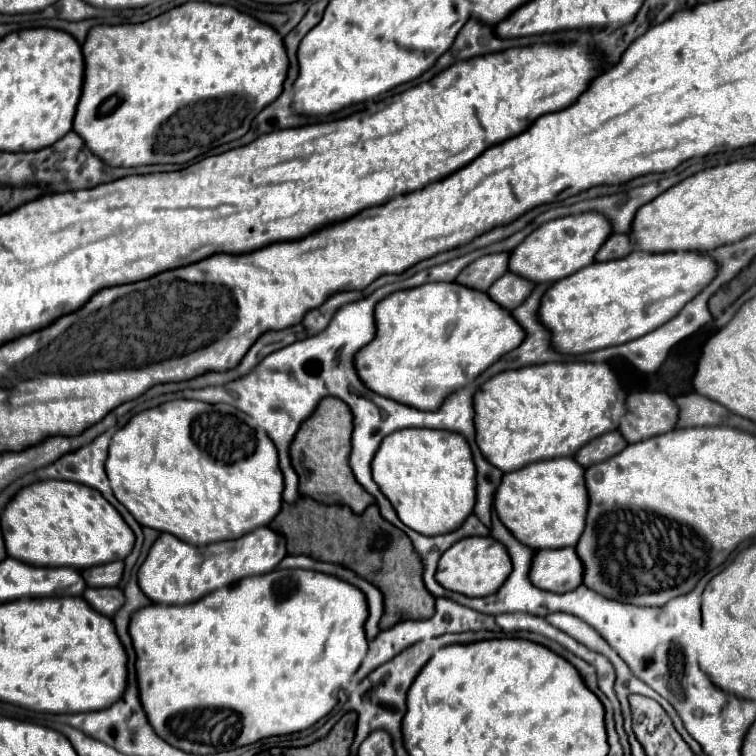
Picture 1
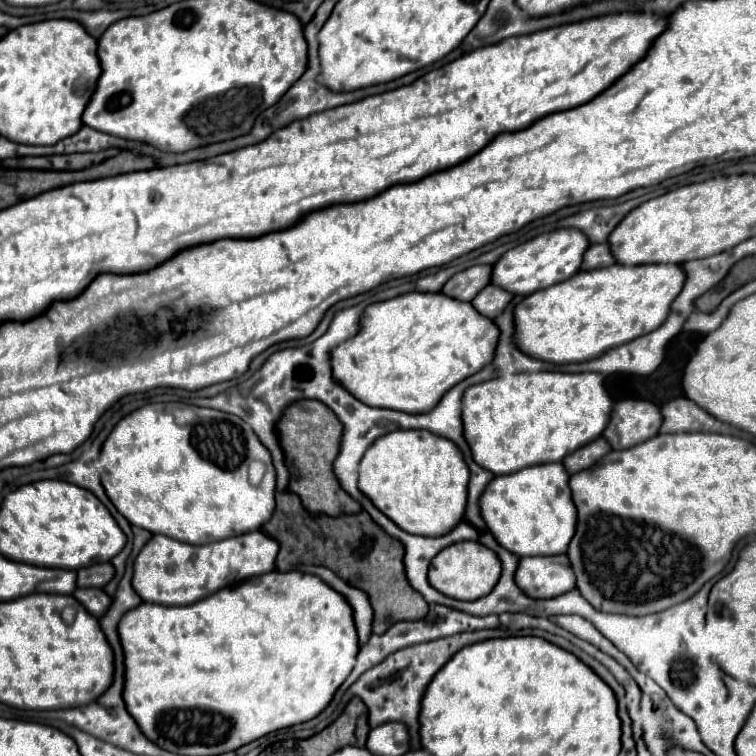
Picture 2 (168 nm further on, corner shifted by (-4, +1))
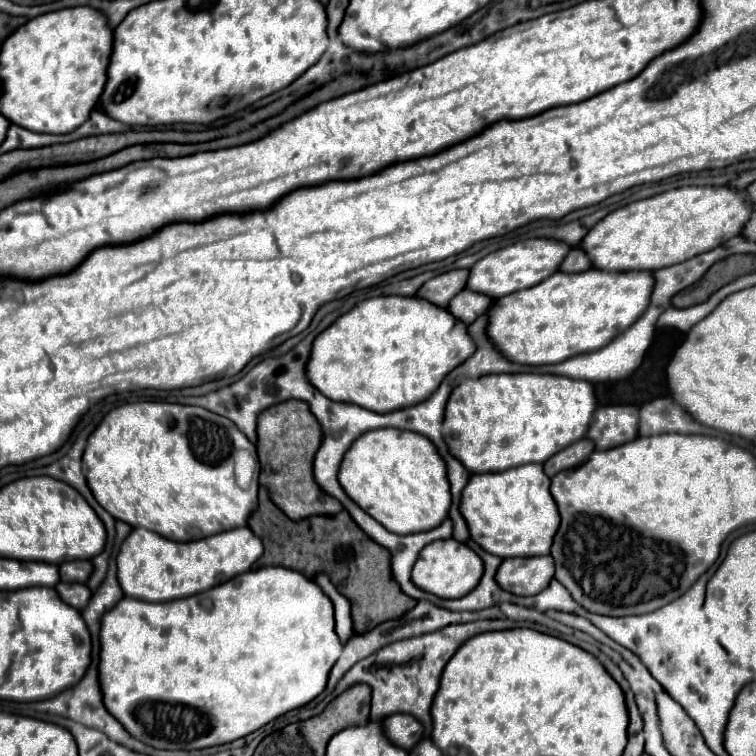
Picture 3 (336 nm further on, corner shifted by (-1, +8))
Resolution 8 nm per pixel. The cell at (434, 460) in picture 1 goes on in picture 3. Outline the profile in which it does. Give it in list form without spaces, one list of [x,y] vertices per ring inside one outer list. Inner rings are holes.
[[[376,429],[360,435],[344,453],[338,479],[360,509],[384,523],[388,531],[396,531],[396,535],[438,527],[448,517],[452,503],[446,463],[424,435],[412,431]]]

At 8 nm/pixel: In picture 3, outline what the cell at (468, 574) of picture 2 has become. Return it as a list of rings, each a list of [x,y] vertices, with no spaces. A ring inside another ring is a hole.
[[[444,539],[444,541],[434,541],[428,547],[424,547],[424,551],[420,551],[412,567],[412,583],[416,583],[416,587],[436,597],[452,599],[472,591],[472,587],[476,587],[476,583],[480,581],[482,571],[484,571],[482,561],[470,547],[454,539]]]

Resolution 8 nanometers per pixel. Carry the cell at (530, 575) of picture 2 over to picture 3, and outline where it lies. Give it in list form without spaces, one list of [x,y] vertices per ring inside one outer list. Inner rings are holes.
[[[528,557],[528,559],[504,559],[496,571],[496,583],[500,589],[514,595],[536,595],[548,587],[554,577],[552,557]]]

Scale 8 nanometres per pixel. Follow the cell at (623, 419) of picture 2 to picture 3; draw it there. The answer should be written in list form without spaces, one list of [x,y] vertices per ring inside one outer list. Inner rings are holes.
[[[604,405],[604,407],[598,407],[594,411],[594,417],[592,417],[592,423],[588,427],[586,437],[592,439],[596,449],[600,449],[600,451],[620,447],[620,445],[630,443],[638,437],[638,419],[640,419],[640,413],[638,413],[638,407],[634,407],[634,405]]]

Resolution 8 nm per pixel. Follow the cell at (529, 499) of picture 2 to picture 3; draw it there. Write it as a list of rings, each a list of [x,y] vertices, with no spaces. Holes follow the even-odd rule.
[[[540,463],[520,465],[502,473],[482,473],[472,475],[468,485],[462,489],[460,513],[468,525],[470,539],[478,543],[484,551],[508,559],[508,557],[530,557],[530,555],[548,555],[556,529],[560,525],[560,515],[556,511],[556,503],[550,495],[550,479],[544,475]]]

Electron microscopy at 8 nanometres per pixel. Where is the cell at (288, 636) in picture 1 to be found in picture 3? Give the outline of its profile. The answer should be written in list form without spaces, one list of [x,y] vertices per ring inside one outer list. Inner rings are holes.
[[[260,567],[254,571],[248,571],[244,575],[236,575],[234,579],[216,585],[204,593],[176,599],[168,603],[148,603],[140,599],[124,597],[120,599],[110,611],[106,611],[100,619],[100,663],[98,663],[98,675],[100,675],[100,691],[104,691],[104,703],[108,703],[108,709],[112,715],[124,723],[124,729],[142,743],[148,743],[156,749],[204,749],[212,745],[224,745],[232,743],[262,725],[270,723],[278,715],[284,715],[286,711],[292,711],[296,707],[302,707],[310,703],[314,697],[318,697],[328,681],[328,673],[338,661],[342,651],[342,643],[336,637],[334,631],[334,609],[332,601],[322,593],[322,589],[308,577],[304,577],[298,571],[286,569],[286,567]]]

